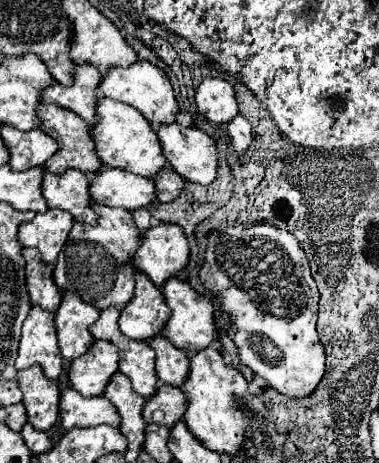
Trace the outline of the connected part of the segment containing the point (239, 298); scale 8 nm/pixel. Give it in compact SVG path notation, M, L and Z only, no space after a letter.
M269 222L221 226L207 234L205 262L199 270L203 286L219 300L229 316L227 334L235 342L241 364L265 378L277 392L303 398L309 396L325 372L325 352L317 334L317 284L309 272L309 260L297 238Z

